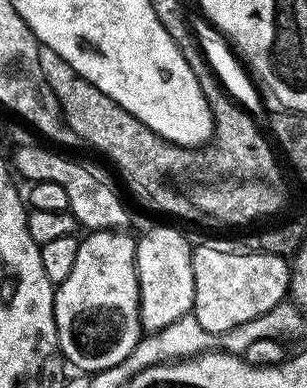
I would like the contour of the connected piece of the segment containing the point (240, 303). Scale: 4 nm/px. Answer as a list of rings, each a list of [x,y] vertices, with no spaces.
[[[196,244],[191,250],[195,304],[193,315],[210,333],[224,333],[249,319],[265,315],[288,296],[291,265],[288,258],[272,253],[234,253],[215,245]]]

